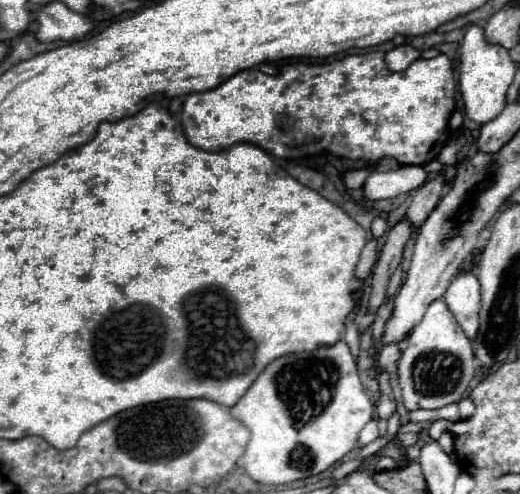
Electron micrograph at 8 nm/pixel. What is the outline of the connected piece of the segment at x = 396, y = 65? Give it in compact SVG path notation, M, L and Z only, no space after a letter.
M398 46L386 54L386 64L392 72L402 72L406 70L414 60L420 58L420 52L412 46Z

